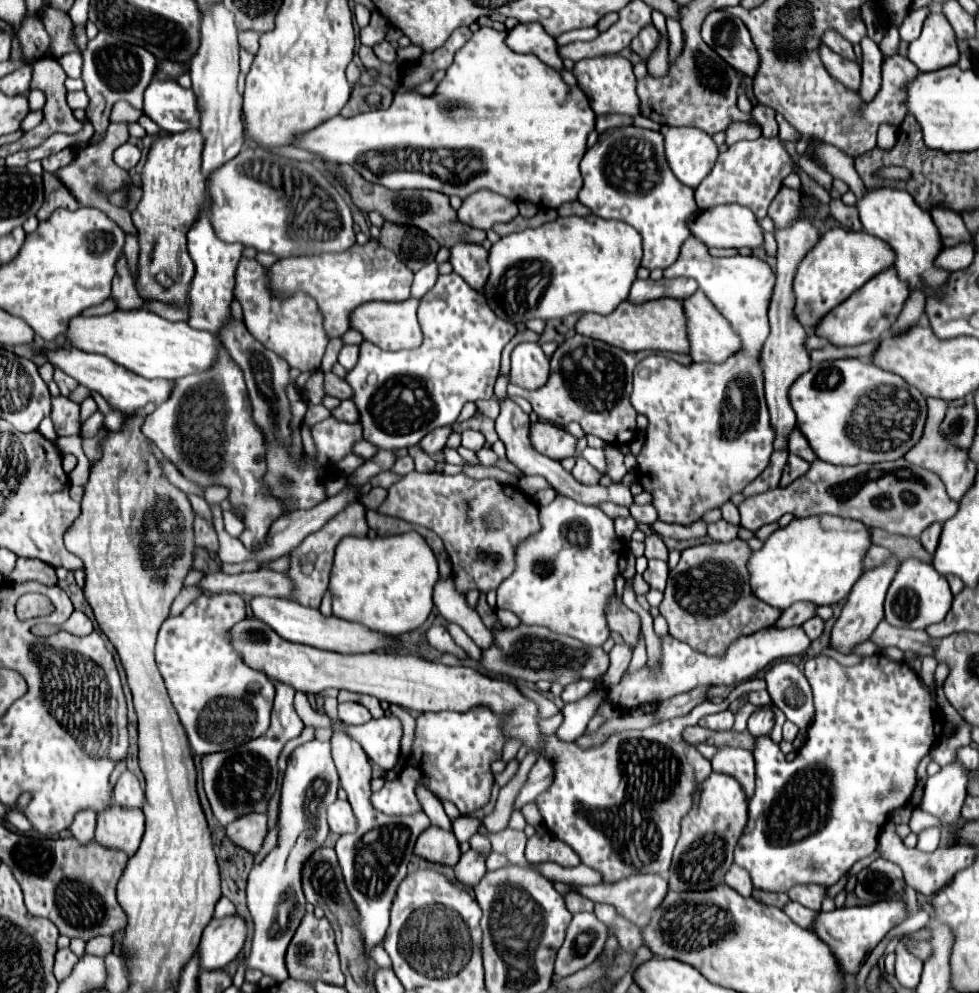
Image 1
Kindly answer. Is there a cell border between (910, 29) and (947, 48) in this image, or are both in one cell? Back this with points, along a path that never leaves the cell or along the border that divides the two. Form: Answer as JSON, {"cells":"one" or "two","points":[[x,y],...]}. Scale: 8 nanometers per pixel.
{"cells":"two","points":[[909,43],[912,43],[914,40],[917,40],[920,37],[924,20],[930,15],[932,8]]}

